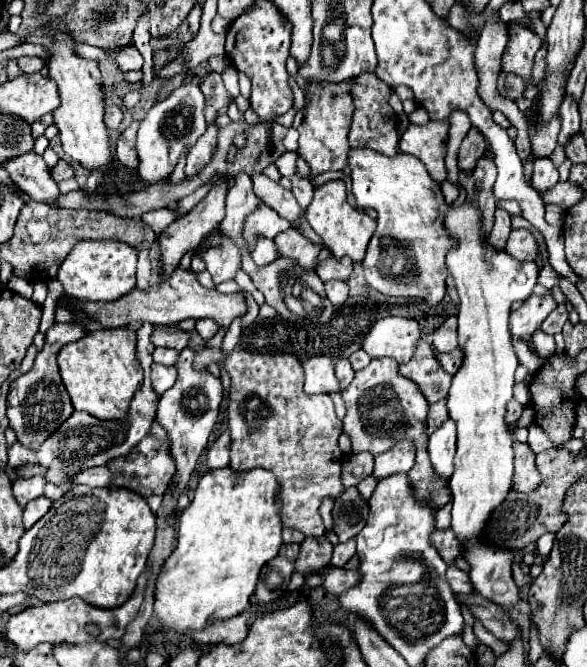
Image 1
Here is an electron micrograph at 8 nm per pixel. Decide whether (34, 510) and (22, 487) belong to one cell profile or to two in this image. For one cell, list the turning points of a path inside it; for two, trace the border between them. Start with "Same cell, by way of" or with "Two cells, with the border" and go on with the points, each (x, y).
Two cells, with the border (23, 508), (30, 501), (33, 501), (34, 499), (43, 496)

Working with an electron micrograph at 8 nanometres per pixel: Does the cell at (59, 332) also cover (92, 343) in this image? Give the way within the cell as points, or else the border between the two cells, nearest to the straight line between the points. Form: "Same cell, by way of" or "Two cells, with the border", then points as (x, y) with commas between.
Two cells, with the border (75, 410), (69, 393), (66, 391), (66, 387), (64, 387), (59, 372), (57, 356), (64, 345), (83, 339), (87, 332)

